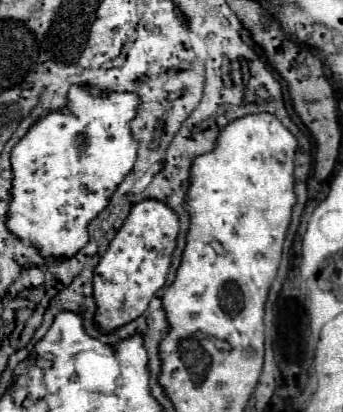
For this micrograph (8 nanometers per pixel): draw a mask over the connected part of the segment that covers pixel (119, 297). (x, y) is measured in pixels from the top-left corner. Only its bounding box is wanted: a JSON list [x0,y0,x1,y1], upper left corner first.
[93,199,179,335]

